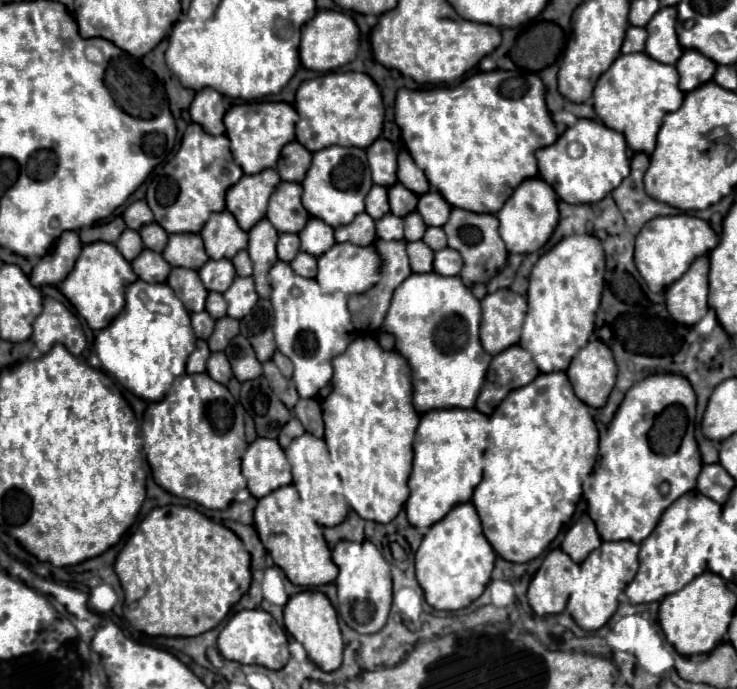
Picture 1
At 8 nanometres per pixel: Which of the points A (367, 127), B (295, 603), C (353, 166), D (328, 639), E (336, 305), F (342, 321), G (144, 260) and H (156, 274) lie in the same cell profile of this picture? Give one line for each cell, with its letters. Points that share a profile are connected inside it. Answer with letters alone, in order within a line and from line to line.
A
B D
C
E F
G H

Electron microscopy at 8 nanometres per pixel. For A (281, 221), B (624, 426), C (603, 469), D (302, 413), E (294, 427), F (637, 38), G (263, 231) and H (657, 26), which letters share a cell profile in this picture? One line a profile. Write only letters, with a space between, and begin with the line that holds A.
A
B C
D
E
F
G
H

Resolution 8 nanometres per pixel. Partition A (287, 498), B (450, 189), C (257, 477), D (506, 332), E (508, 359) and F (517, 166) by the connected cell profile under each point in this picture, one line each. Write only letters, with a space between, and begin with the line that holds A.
A
B F
C
D
E

